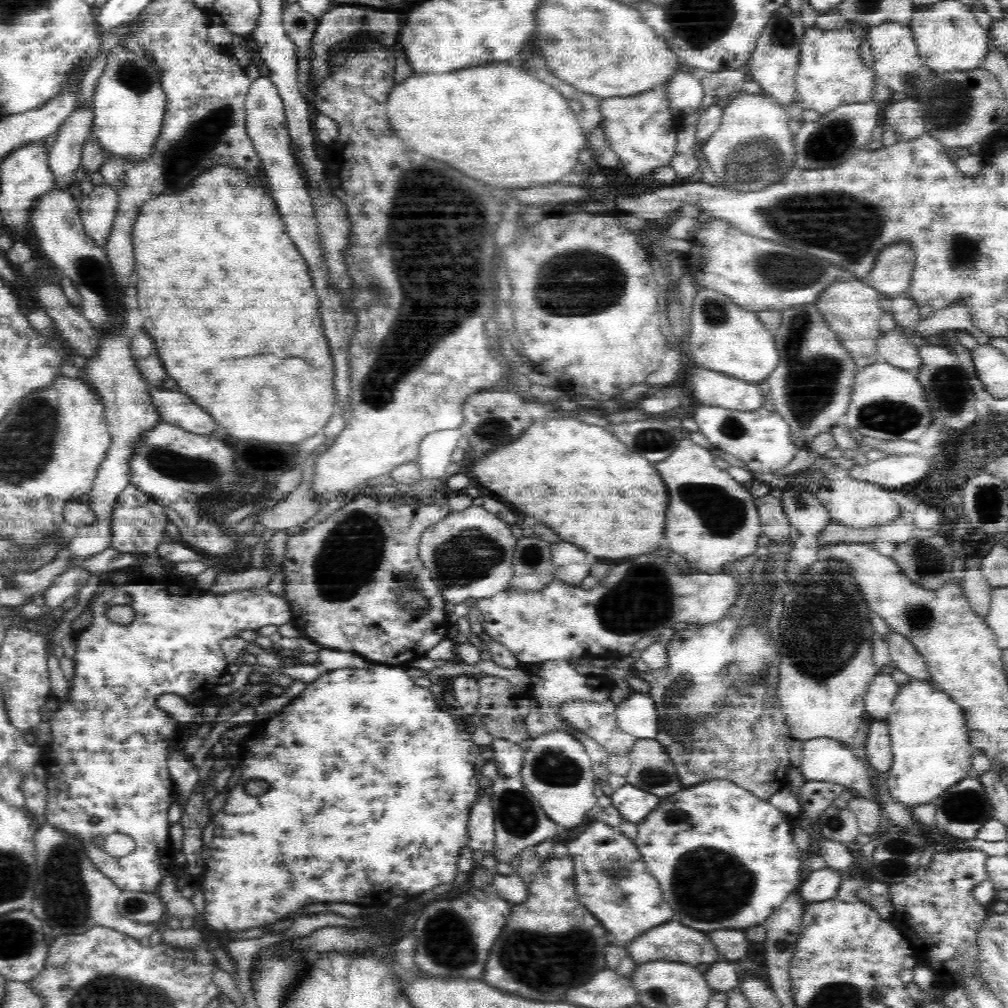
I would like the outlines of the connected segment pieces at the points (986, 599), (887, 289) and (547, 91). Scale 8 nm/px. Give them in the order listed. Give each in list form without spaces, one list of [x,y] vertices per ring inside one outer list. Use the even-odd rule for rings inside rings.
[[[968,557],[964,560],[964,565],[964,595],[967,596],[972,610],[987,618],[991,606],[993,586],[990,586],[986,581],[986,577],[981,574],[980,558]]]
[[[890,243],[877,254],[876,264],[867,274],[866,281],[882,298],[892,300],[903,296],[911,284],[915,263],[916,253],[908,243]]]
[[[506,63],[490,64],[490,66],[476,66],[476,68],[464,68],[456,72],[444,72],[444,74],[414,74],[406,78],[404,82],[396,84],[388,96],[388,118],[392,128],[396,130],[396,135],[400,136],[410,150],[420,150],[420,154],[428,154],[430,158],[440,158],[448,162],[450,166],[456,166],[458,170],[464,170],[464,174],[472,178],[480,178],[482,182],[488,182],[494,190],[502,188],[530,188],[534,184],[550,184],[565,180],[568,172],[572,172],[576,164],[579,163],[578,156],[580,150],[587,147],[587,137],[584,134],[577,118],[577,114],[571,110],[568,99],[563,94],[558,94],[555,88],[550,87],[547,83],[540,81],[528,72],[524,72],[519,64]]]

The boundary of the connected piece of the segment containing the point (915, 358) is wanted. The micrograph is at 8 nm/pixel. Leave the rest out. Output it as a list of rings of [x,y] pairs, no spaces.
[[[888,331],[877,340],[878,354],[882,360],[904,370],[915,371],[922,366],[918,347],[903,333]]]

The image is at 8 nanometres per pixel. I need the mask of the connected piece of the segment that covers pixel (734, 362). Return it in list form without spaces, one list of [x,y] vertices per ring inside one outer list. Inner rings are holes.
[[[704,287],[694,297],[689,316],[689,354],[698,366],[746,382],[759,383],[777,367],[779,352],[774,332],[768,330],[757,313],[736,304],[727,294]]]

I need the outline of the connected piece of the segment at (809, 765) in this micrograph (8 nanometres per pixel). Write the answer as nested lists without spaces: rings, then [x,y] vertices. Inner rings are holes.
[[[821,736],[820,738],[806,740],[803,748],[803,757],[799,769],[805,781],[821,780],[838,783],[848,789],[857,790],[860,797],[880,803],[880,797],[875,787],[871,785],[870,771],[860,761],[860,758],[854,755],[846,743],[839,742],[839,739]]]

